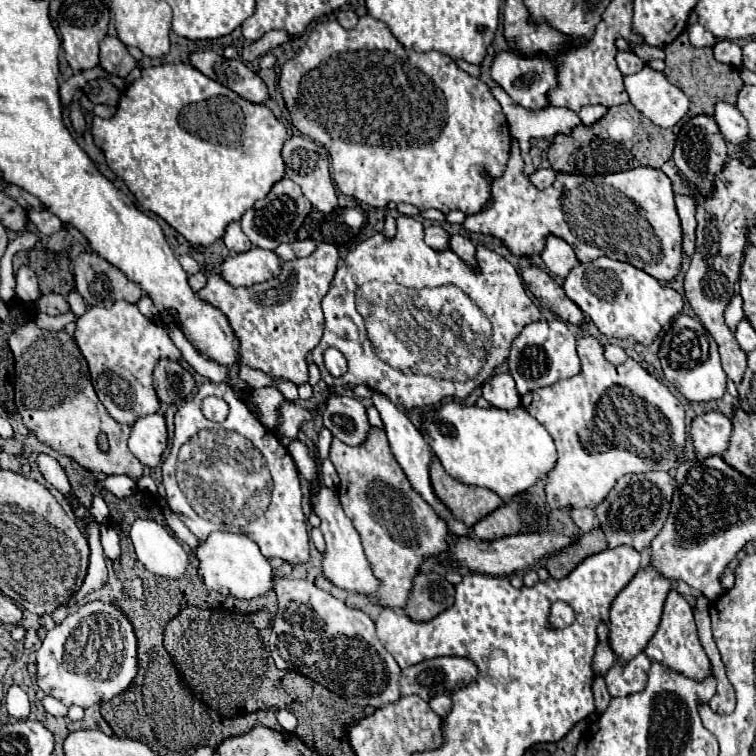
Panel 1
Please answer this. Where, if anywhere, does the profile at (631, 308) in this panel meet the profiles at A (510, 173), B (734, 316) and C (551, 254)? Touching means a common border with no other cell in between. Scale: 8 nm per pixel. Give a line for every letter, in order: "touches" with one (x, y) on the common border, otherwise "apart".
A: touches (629, 263)
B: apart
C: touches (570, 271)

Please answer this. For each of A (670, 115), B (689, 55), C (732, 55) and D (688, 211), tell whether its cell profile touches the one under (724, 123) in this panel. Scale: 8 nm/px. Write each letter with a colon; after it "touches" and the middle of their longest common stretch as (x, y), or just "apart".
A: apart
B: touches (724, 102)
C: apart
D: apart

